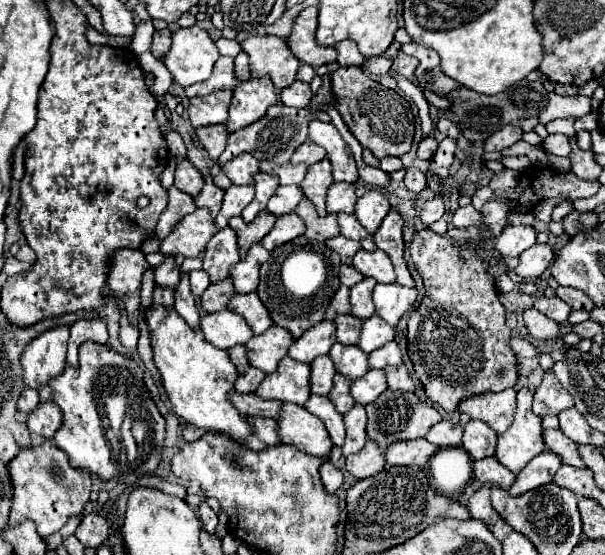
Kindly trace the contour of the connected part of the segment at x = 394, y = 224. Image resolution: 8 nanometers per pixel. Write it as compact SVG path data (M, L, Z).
M389 211L389 215L383 219L381 227L375 231L373 239L375 239L375 245L389 255L389 259L395 267L397 283L403 287L415 287L415 281L403 259L403 219L397 211Z

